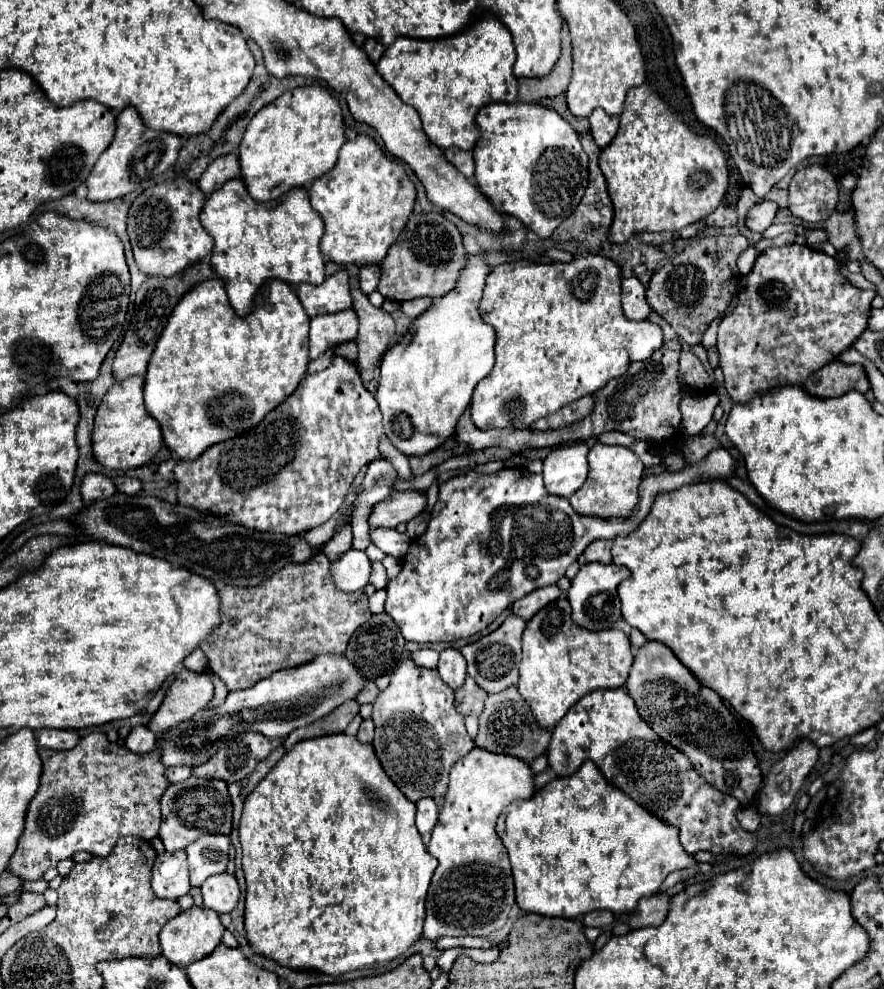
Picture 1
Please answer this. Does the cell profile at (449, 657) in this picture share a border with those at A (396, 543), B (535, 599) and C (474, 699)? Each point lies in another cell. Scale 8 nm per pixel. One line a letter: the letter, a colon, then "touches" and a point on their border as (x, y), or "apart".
A: apart
B: apart
C: touches (462, 685)

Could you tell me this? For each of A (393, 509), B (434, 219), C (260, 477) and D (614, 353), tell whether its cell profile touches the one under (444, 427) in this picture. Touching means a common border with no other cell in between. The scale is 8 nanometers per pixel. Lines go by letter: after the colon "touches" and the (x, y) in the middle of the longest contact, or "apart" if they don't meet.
A: apart
B: touches (457, 280)
C: touches (380, 413)
D: touches (494, 341)

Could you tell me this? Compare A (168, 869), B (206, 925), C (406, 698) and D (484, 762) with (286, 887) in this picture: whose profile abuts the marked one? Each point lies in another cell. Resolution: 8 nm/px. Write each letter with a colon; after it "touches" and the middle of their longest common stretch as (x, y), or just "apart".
A: apart
B: apart
C: touches (389, 776)
D: touches (428, 889)

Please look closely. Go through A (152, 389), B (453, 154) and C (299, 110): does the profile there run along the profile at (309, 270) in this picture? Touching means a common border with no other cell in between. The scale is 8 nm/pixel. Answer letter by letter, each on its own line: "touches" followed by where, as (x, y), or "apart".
A: touches (229, 300)
B: apart
C: touches (269, 200)

